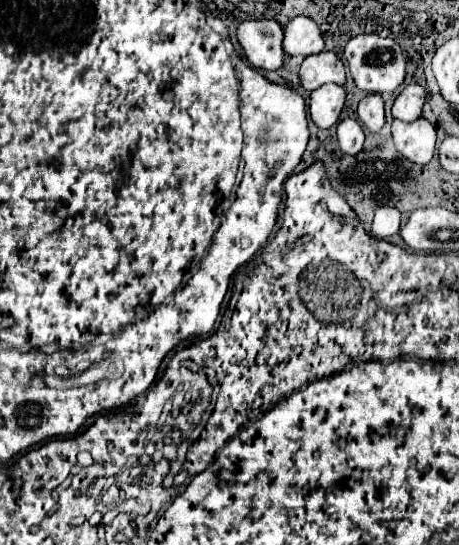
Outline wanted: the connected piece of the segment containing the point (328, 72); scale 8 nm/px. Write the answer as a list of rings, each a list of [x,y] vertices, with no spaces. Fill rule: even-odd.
[[[321,51],[317,55],[307,57],[301,63],[299,79],[307,91],[313,91],[325,83],[345,85],[345,67],[343,67],[341,59],[337,57],[337,53]]]

